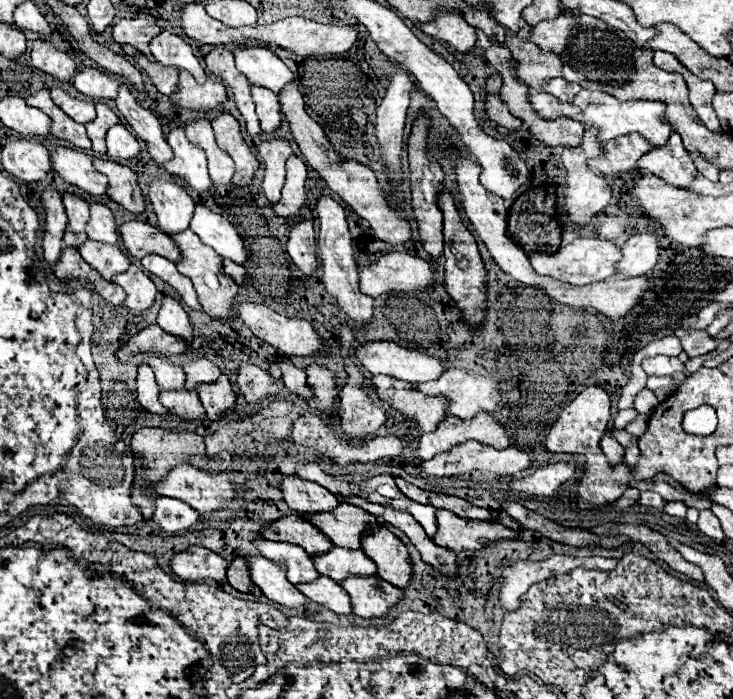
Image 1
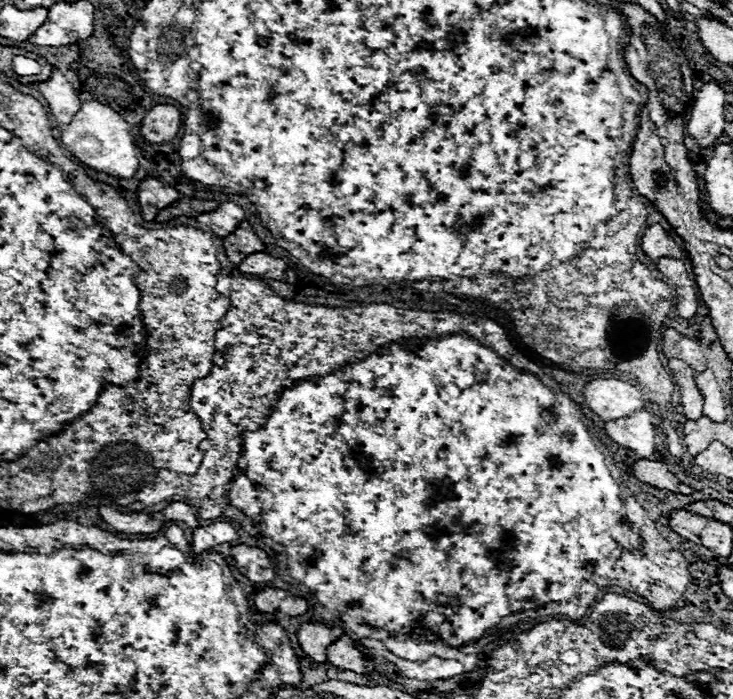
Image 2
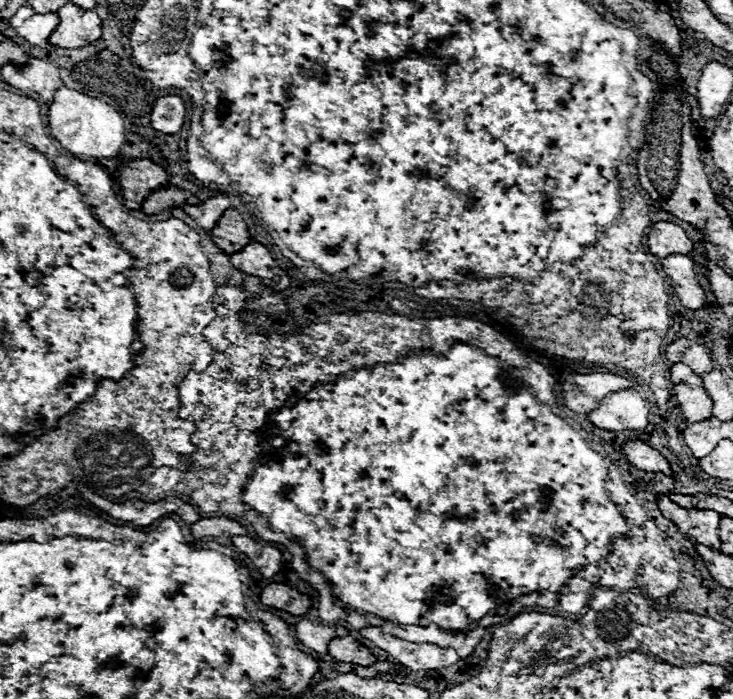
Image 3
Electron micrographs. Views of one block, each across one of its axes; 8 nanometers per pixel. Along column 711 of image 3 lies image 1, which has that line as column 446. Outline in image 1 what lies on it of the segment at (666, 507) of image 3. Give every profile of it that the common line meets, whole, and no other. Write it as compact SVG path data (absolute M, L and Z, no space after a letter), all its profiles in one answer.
M436 510L438 532L434 534L434 542L444 548L452 548L454 552L460 550L480 550L490 542L498 542L504 538L516 538L518 534L500 522L486 522L486 520L464 520L448 510Z

